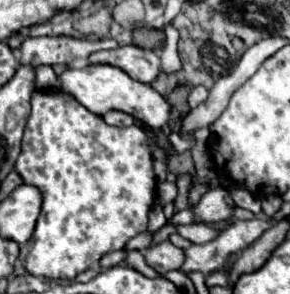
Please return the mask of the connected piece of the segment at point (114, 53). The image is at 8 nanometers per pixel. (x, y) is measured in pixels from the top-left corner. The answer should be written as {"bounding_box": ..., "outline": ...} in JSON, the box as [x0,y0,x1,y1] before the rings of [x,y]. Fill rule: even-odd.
{"bounding_box":[89,45,159,83],"outline":[[[125,45],[111,51],[97,51],[89,57],[89,65],[113,65],[125,71],[131,79],[151,83],[159,73],[159,55],[143,47]]]}

